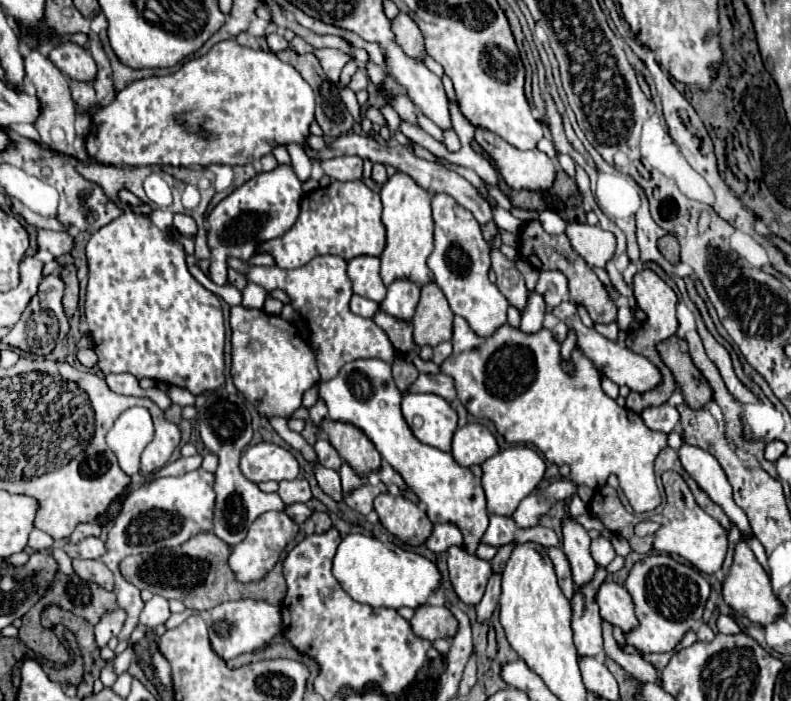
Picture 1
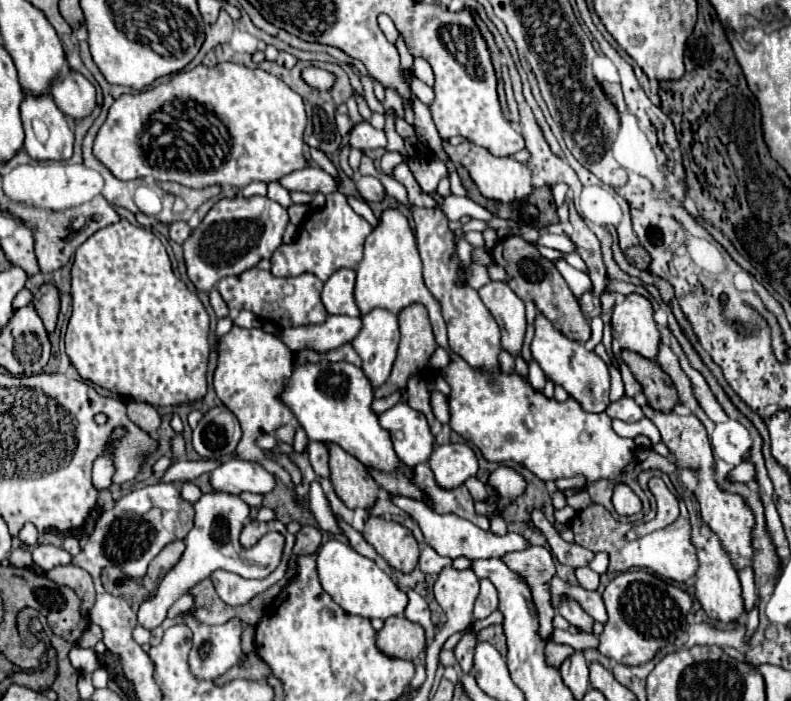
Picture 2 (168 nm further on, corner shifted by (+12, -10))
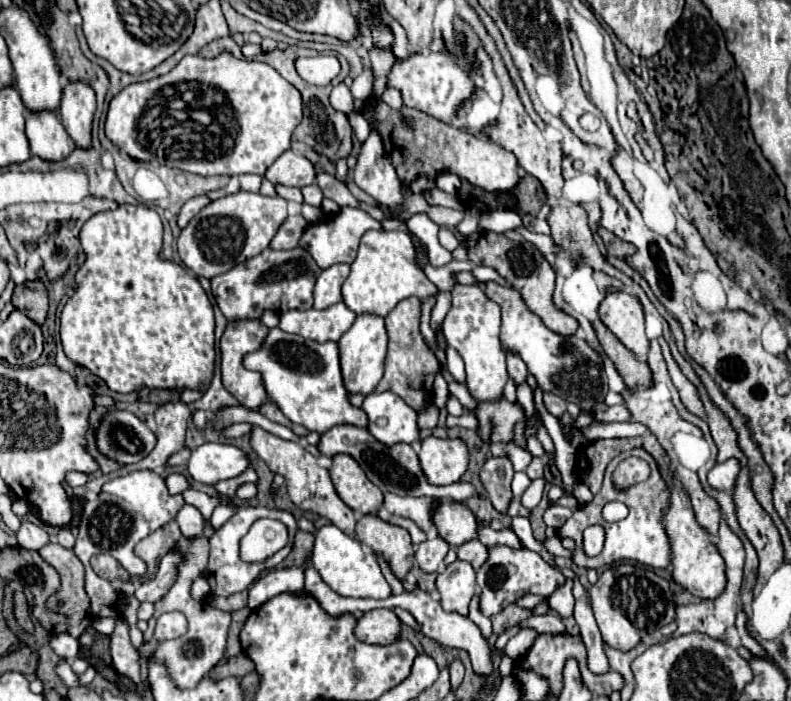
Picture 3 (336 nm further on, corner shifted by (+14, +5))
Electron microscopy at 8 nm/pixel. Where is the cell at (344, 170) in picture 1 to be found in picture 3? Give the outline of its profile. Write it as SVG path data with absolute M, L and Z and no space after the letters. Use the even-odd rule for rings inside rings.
M289 149L265 171L265 179L269 179L273 185L307 187L315 179L315 169L305 157L295 155Z

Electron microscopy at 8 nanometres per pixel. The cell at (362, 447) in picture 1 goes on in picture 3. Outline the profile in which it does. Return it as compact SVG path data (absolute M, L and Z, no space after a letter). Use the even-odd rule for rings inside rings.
M335 455L333 467L329 469L331 481L337 489L337 495L345 505L363 515L375 515L383 505L383 493L377 485L373 485L363 469L349 455Z

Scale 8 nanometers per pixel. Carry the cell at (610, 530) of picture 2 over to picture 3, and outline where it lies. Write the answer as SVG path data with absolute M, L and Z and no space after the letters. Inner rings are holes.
M633 449L633 451L627 451L627 453L621 453L617 455L607 467L607 471L613 471L611 467L617 467L619 461L623 461L625 457L639 457L643 461L649 463L651 467L651 475L647 481L643 483L637 483L635 487L627 489L627 491L617 491L613 487L613 483L603 483L601 491L595 495L595 499L589 503L589 505L583 505L579 509L575 509L573 517L557 531L559 537L569 537L575 541L575 549L573 549L573 555L571 555L571 561L577 565L577 567L585 567L585 569L599 569L603 565L613 565L617 561L637 561L641 565L647 565L647 567L653 567L653 569L665 569L669 567L671 563L671 549L669 549L669 539L663 531L663 525L661 525L661 517L665 515L667 507L669 507L669 491L667 491L667 485L665 481L661 479L659 475L659 469L657 469L657 463L655 459L645 453L643 449ZM609 501L621 501L629 507L629 515L623 519L623 521L617 521L617 523L607 523L603 521L601 517L601 509L605 503ZM589 525L601 525L605 529L605 545L603 545L603 551L597 555L597 557L587 557L581 549L581 535L585 531L585 527Z

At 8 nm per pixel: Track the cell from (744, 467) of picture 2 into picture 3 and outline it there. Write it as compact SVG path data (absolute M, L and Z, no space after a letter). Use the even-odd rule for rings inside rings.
M729 459L725 463L715 465L709 475L707 475L707 483L717 489L717 491L731 491L735 485L735 477L739 473L739 463L737 459Z

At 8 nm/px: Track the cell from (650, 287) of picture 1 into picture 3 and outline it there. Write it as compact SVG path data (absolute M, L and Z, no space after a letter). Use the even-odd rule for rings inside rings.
M625 291L607 295L599 305L599 319L635 357L647 357L645 317L641 303L633 295Z

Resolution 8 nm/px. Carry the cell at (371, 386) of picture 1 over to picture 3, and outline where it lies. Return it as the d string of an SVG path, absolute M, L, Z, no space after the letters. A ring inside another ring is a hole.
M273 327L269 329L263 345L243 357L243 365L261 373L269 399L285 413L289 421L317 433L325 433L343 423L359 425L363 429L367 427L365 413L349 405L349 393L343 387L343 377L339 371L337 343L317 343Z

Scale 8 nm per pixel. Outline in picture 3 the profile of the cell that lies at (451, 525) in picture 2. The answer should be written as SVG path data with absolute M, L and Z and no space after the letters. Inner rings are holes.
M441 501L439 507L433 511L433 523L439 529L439 535L451 547L459 547L461 543L477 537L477 519L461 503Z

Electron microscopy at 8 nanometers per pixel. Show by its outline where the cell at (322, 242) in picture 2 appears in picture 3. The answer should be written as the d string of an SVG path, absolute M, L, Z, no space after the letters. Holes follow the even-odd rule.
M343 207L337 215L327 217L325 223L319 225L309 225L299 241L299 247L303 247L305 251L311 253L311 257L317 261L317 265L321 269L327 269L335 263L347 263L351 265L355 255L357 255L357 247L359 247L359 239L363 237L363 233L377 229L381 231L383 225L379 221L375 221L369 213L365 213L363 209L355 209L355 207Z

